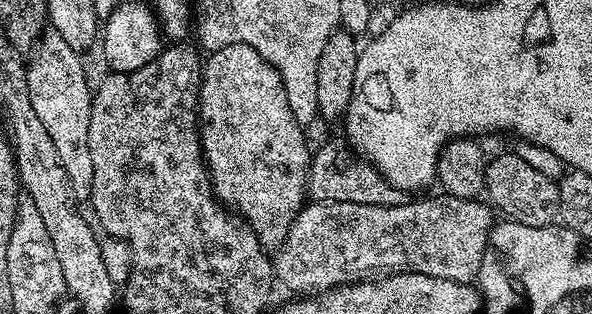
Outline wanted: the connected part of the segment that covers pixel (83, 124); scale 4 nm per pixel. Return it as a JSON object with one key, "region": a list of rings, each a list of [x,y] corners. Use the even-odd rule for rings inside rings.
{"region":[[[47,29],[35,50],[30,52],[26,69],[29,101],[33,101],[33,109],[37,117],[41,117],[41,125],[45,125],[45,133],[49,133],[57,149],[57,157],[69,177],[76,200],[83,201],[88,198],[93,181],[93,157],[89,157],[89,117],[93,87],[87,84],[87,71],[79,59],[82,59],[80,52],[74,51],[61,38],[61,33]]]}

